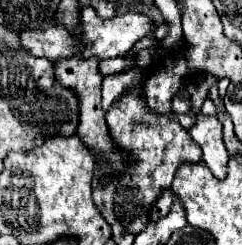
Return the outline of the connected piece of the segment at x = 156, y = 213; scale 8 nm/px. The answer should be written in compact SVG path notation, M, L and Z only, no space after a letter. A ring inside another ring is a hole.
M164 191L160 197L158 197L158 201L156 201L156 205L152 207L152 221L156 221L156 219L160 219L160 217L164 217L166 213L168 213L168 209L170 209L170 205L172 205L172 201L174 201L174 193L172 191Z

